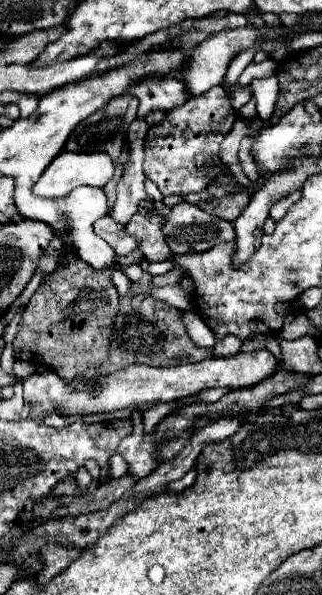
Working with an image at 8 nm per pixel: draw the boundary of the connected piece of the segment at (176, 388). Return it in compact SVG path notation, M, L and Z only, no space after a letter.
M269 350L257 352L239 352L231 358L211 358L201 360L195 364L185 366L167 366L167 368L153 368L153 366L127 366L107 378L99 380L97 384L87 384L87 380L79 378L71 384L61 380L55 372L43 370L29 378L25 378L25 400L33 404L33 416L41 412L53 412L55 406L63 406L65 412L71 414L89 414L89 412L113 412L129 406L139 406L147 402L173 402L187 396L193 396L207 388L251 388L275 374L277 360Z

